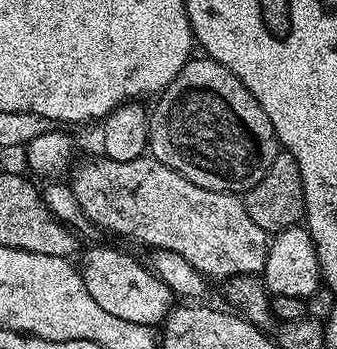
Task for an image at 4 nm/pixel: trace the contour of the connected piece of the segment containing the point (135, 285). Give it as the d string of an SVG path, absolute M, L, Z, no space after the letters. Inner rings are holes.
M93 246L79 262L81 278L87 284L87 292L107 312L131 320L135 324L156 327L164 323L166 314L174 305L175 298L148 265L140 266L129 254L113 246Z

